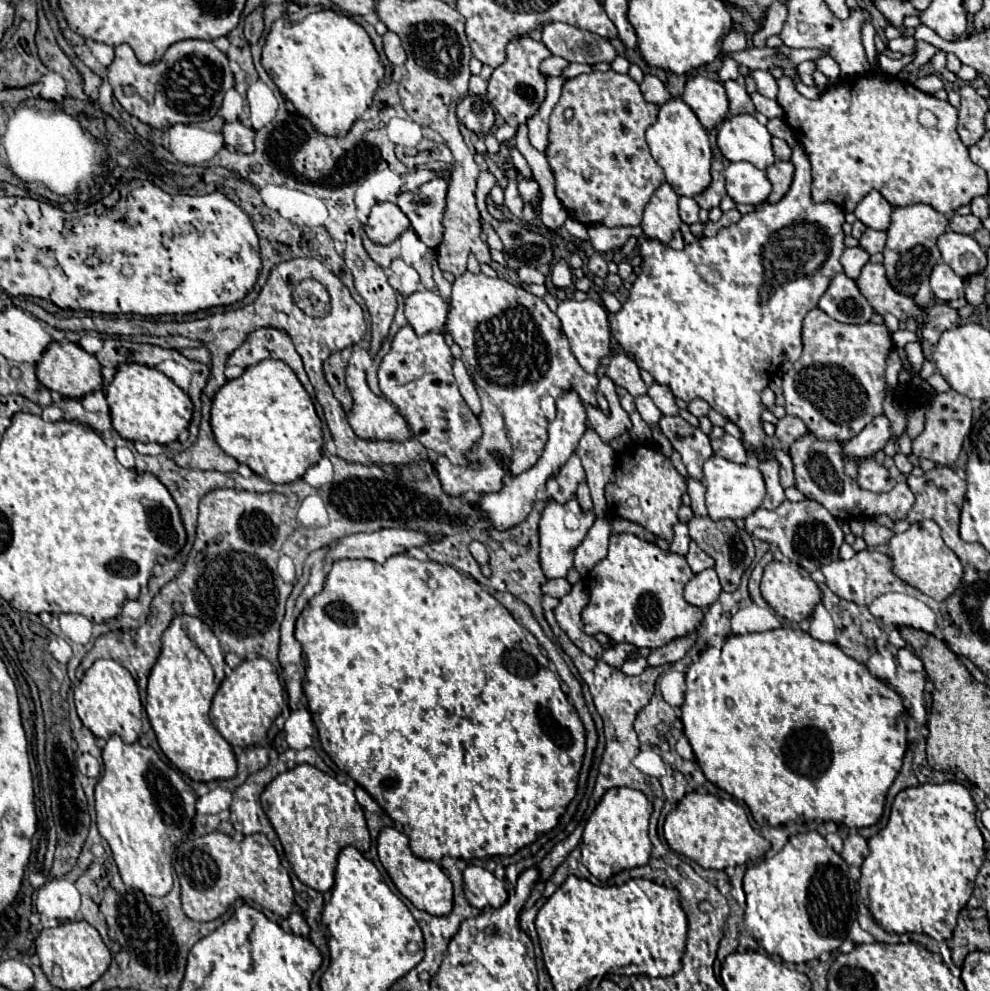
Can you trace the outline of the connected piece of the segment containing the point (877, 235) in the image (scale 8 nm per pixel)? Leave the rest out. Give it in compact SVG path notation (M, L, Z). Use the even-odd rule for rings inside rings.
M866 229L864 235L860 237L860 247L862 247L866 253L874 255L874 253L878 253L878 251L884 249L884 239L886 239L886 233L884 233L884 231Z

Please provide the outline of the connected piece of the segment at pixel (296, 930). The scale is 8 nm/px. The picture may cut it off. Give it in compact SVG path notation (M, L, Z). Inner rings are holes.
M292 912L287 919L292 933L307 937L310 933L310 928L304 918L299 912Z

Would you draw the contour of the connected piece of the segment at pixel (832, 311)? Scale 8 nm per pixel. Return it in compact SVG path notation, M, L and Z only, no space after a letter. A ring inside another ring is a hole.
M844 273L832 279L818 307L832 319L846 323L846 325L868 323L874 313L872 307L868 307L868 301L864 299L864 295L860 295L856 281L848 279Z

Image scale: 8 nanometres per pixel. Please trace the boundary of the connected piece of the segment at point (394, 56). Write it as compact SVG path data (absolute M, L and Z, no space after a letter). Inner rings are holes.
M388 31L382 39L384 39L384 53L386 53L388 61L390 61L392 65L404 65L406 53L404 53L404 49L402 49L400 37L398 37L396 33Z

